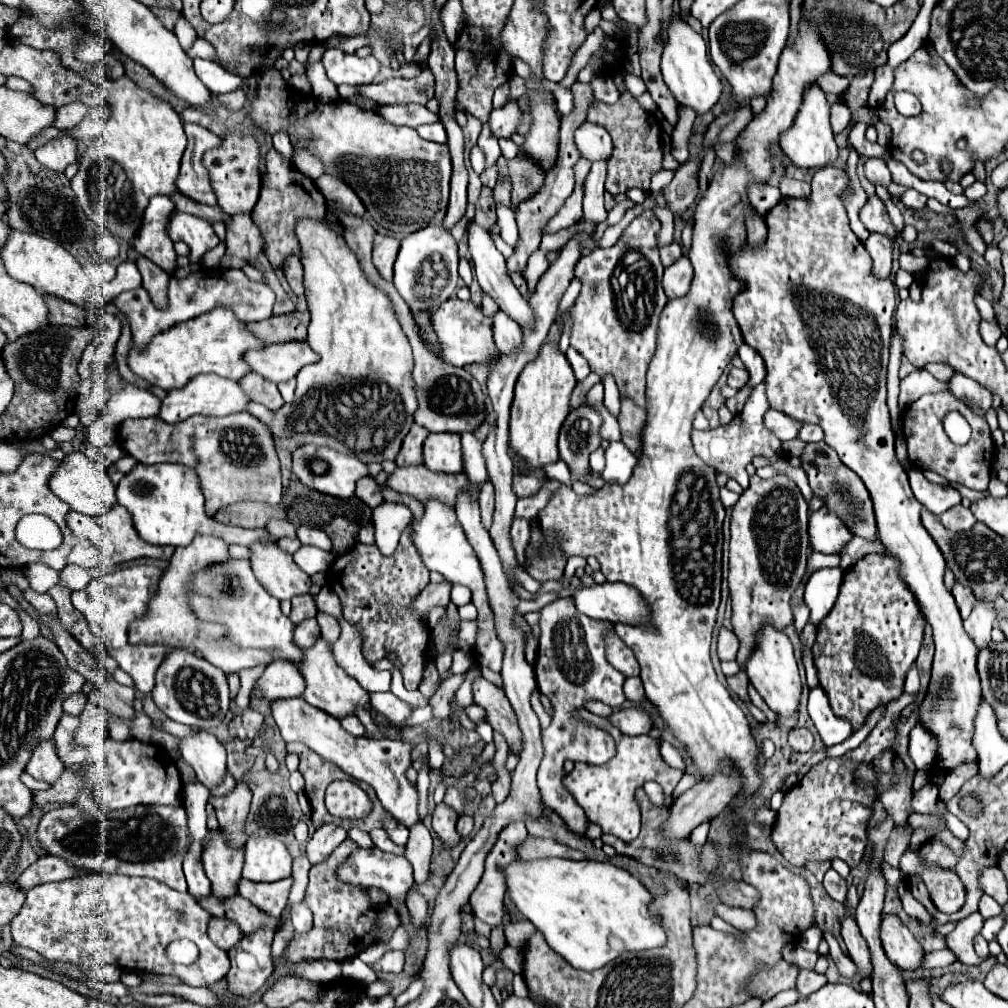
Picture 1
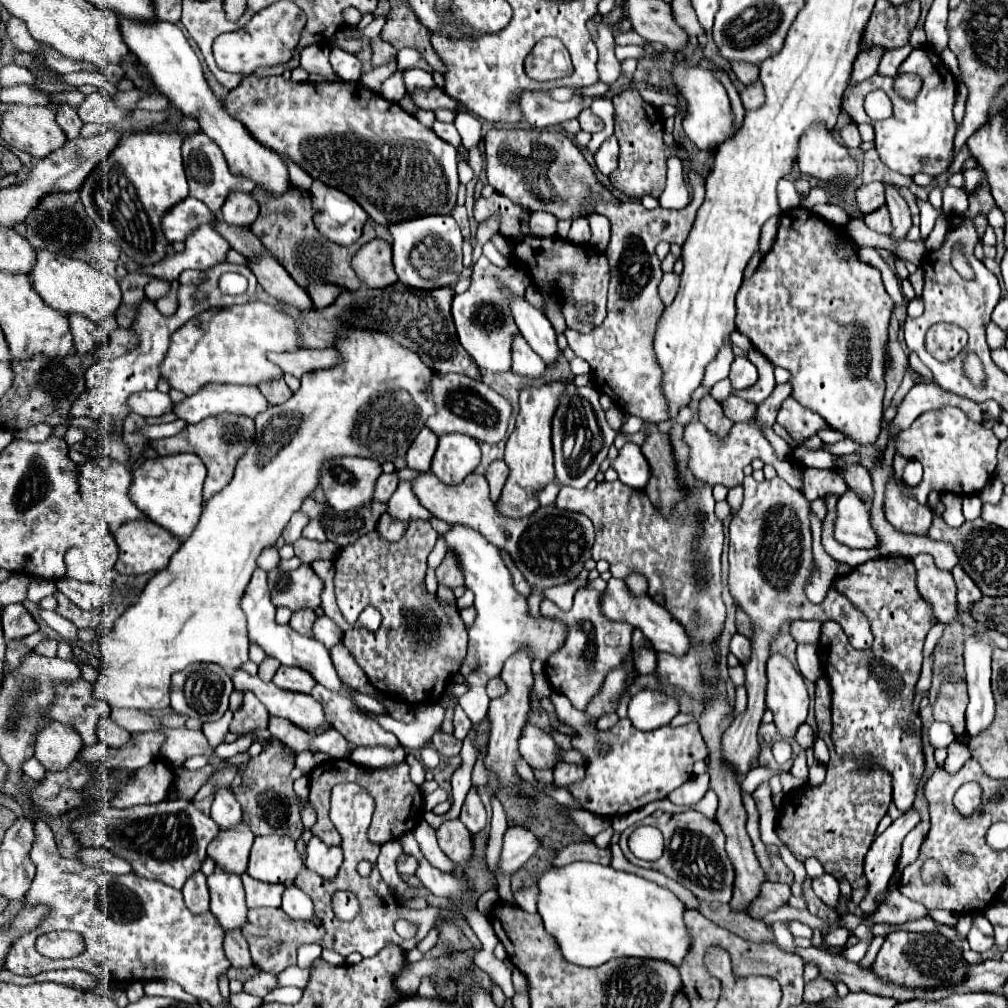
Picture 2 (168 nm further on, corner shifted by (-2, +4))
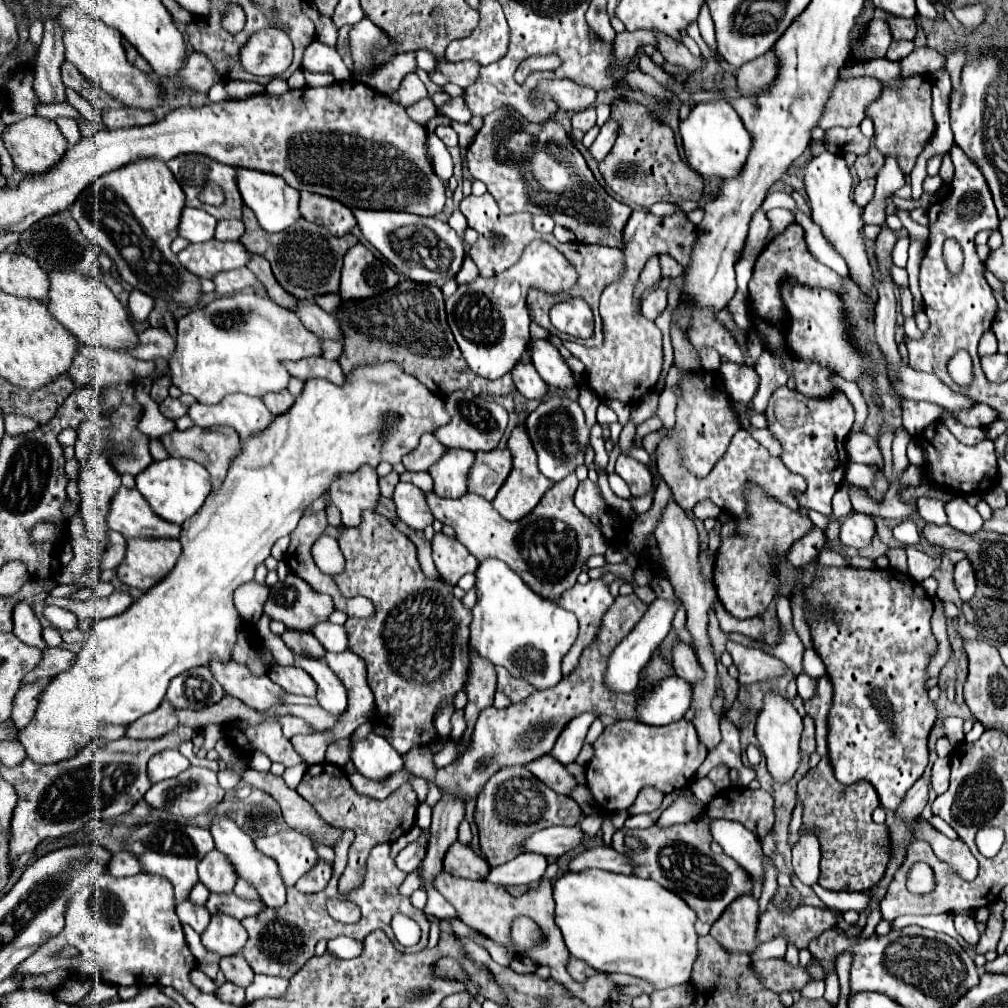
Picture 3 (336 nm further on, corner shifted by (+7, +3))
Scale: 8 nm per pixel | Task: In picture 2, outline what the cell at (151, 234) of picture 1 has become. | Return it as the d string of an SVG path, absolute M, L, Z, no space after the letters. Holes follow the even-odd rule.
M185 197L181 203L173 205L163 215L161 227L167 243L175 243L175 241L185 241L189 231L193 231L203 223L211 223L213 217L215 215L205 207L205 203L193 197Z

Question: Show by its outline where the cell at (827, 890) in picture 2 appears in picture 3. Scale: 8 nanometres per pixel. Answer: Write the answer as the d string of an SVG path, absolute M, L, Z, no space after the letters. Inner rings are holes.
M806 830L800 842L792 848L792 868L796 876L812 886L818 882L818 862L820 862L820 842L816 830Z

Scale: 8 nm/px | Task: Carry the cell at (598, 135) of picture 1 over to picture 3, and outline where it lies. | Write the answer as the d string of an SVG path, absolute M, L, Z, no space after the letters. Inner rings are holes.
M590 106L586 110L580 110L572 116L572 126L578 128L578 130L588 132L594 124L596 124L596 108L594 106Z

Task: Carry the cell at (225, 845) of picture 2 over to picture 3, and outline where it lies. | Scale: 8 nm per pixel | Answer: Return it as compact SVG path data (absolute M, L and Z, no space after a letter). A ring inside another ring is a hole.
M218 850L208 852L206 858L200 860L200 864L198 864L198 876L200 876L200 882L210 892L216 892L216 894L232 892L234 884L236 884L236 872L234 872L232 864Z

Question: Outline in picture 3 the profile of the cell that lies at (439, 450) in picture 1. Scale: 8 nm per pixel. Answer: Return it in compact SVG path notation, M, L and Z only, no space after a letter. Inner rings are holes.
M448 450L432 468L434 492L442 498L460 498L468 490L468 472L472 468L474 454L466 450Z

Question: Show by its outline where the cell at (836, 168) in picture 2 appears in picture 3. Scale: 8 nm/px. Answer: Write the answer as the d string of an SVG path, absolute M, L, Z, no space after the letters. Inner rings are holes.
M820 154L818 158L806 162L806 166L802 168L802 176L812 208L812 220L820 226L824 238L834 246L834 250L846 260L848 276L858 284L860 292L868 296L874 288L874 272L866 254L866 240L862 236L864 208L852 200L852 176L846 168L844 158L836 154Z

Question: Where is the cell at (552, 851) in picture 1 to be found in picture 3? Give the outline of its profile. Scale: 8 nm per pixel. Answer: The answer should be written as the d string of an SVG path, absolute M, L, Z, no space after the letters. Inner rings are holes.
M598 846L598 848L590 848L584 854L580 854L578 858L574 858L570 862L570 870L572 872L582 872L588 868L600 868L600 870L608 870L608 872L620 872L620 874L632 874L634 864L630 862L630 858L626 854L616 852L612 846Z

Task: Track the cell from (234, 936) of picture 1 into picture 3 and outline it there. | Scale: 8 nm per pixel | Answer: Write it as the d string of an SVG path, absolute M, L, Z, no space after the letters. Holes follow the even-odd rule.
M230 956L230 958L220 960L220 970L224 972L228 982L232 982L240 988L248 988L254 980L254 972L242 956Z

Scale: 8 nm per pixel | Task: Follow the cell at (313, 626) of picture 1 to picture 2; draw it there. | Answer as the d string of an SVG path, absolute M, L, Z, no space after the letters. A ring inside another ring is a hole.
M323 615L323 617L317 617L317 621L313 623L313 637L321 641L327 649L331 649L335 643L343 639L343 633L329 617Z

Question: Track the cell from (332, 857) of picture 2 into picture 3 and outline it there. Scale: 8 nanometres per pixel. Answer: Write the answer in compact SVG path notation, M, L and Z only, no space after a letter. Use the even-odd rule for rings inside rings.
M318 860L316 868L312 868L312 872L308 872L304 878L300 878L296 882L296 890L304 892L304 894L320 892L320 890L324 890L328 886L330 876L332 876L332 868L324 860Z

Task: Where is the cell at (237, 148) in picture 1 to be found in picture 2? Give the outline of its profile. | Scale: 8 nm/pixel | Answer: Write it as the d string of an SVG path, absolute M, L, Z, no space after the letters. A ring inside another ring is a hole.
M231 191L221 207L221 217L233 225L251 225L259 215L259 203L251 193Z

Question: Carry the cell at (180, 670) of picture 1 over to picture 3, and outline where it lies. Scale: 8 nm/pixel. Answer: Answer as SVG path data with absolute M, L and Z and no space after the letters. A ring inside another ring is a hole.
M198 666L188 672L182 672L170 682L166 692L166 700L172 702L172 706L178 710L202 710L220 702L222 696L224 690L216 682L208 666Z

